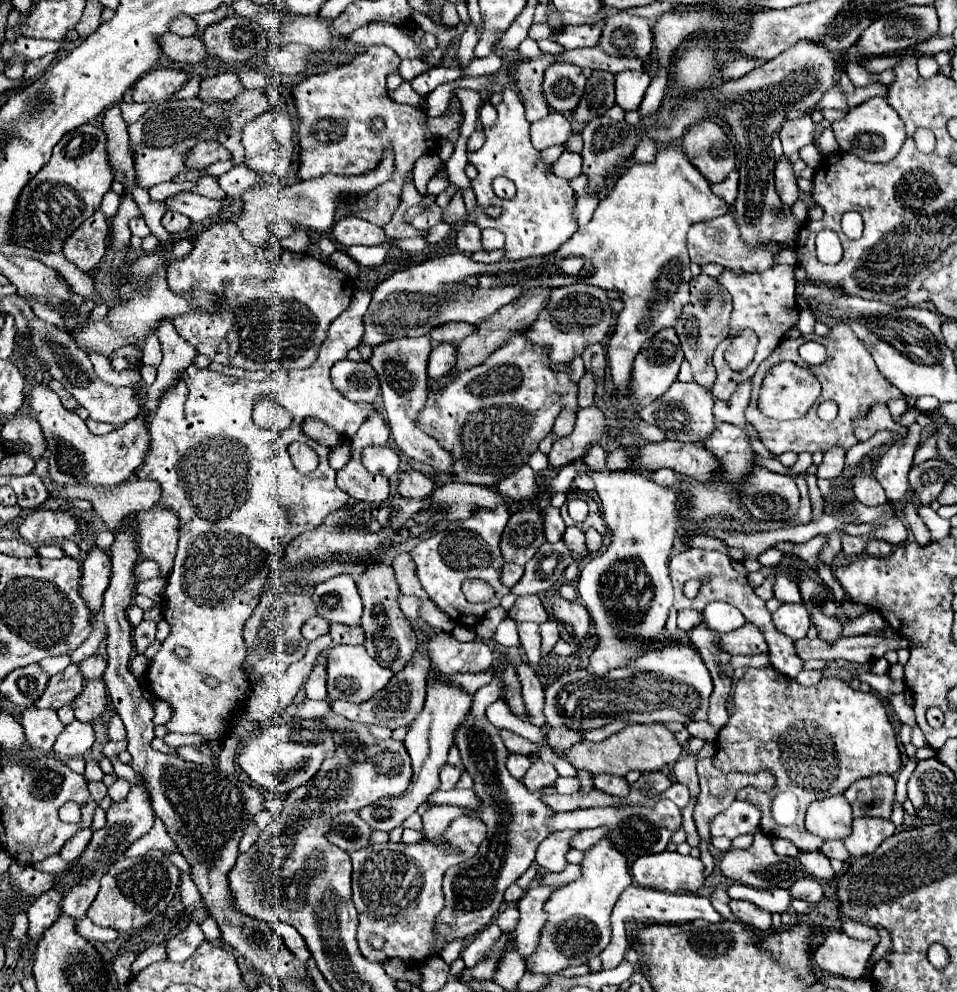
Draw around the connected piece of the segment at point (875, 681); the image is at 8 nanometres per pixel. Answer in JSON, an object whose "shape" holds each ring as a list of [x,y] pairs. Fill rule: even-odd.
{"shape":[[[862,672],[858,678],[860,678],[860,682],[870,684],[872,690],[880,692],[880,694],[886,696],[886,698],[888,698],[892,692],[894,692],[894,694],[902,694],[902,692],[906,690],[906,684],[904,684],[902,680],[892,680],[892,678],[886,676],[886,674],[878,676],[878,674],[872,674],[872,672]]]}

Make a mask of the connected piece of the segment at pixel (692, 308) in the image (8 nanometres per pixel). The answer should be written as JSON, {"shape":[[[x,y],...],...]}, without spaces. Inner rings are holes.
{"shape":[[[700,274],[690,282],[690,304],[684,306],[682,316],[676,324],[676,334],[680,338],[682,350],[686,360],[692,366],[694,382],[700,384],[704,390],[712,390],[716,380],[716,370],[712,366],[712,354],[718,342],[722,342],[728,336],[728,324],[730,324],[730,312],[732,312],[732,297],[730,293],[714,278],[708,278],[706,274]]]}

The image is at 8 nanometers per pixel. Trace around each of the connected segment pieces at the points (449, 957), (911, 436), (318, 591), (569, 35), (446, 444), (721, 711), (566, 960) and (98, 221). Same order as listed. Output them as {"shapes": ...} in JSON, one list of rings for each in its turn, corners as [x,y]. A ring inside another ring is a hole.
{"shapes":[[[[456,940],[456,942],[450,942],[450,944],[446,944],[442,950],[440,950],[440,958],[444,958],[448,964],[452,964],[458,956],[460,956],[460,952],[462,952],[462,948],[464,948],[464,940]]],[[[908,426],[908,434],[894,440],[894,444],[886,450],[886,454],[882,454],[882,458],[874,466],[874,474],[891,502],[900,502],[908,492],[908,472],[912,468],[914,450],[920,442],[920,432],[920,426]]],[[[350,574],[334,576],[312,590],[312,600],[316,604],[316,614],[328,620],[328,624],[340,622],[348,626],[358,626],[362,616],[362,600],[354,578]]],[[[584,24],[584,26],[568,26],[560,32],[554,32],[552,38],[562,44],[566,50],[572,48],[586,48],[586,46],[598,46],[598,40],[602,36],[600,24]]],[[[522,328],[520,332],[510,336],[500,350],[494,350],[484,364],[458,372],[438,392],[432,392],[432,386],[428,386],[428,400],[418,412],[416,422],[420,424],[420,430],[436,438],[444,450],[452,452],[454,482],[468,482],[484,488],[494,488],[498,492],[498,484],[504,478],[520,468],[520,464],[528,464],[528,456],[536,452],[538,444],[552,432],[554,420],[560,410],[578,406],[576,392],[578,386],[568,380],[568,374],[554,372],[550,368],[546,348],[528,342],[526,328]]],[[[702,620],[698,626],[694,626],[688,632],[688,638],[692,646],[700,652],[704,664],[708,666],[712,680],[714,680],[714,692],[710,696],[710,710],[708,710],[708,722],[714,728],[722,728],[728,722],[728,712],[726,712],[726,700],[732,690],[732,676],[734,668],[730,664],[730,654],[720,648],[720,634],[712,632]]],[[[602,838],[584,852],[580,878],[554,890],[544,906],[548,920],[540,934],[538,952],[528,960],[530,972],[558,974],[568,966],[586,964],[592,956],[598,956],[608,946],[608,940],[612,936],[612,908],[618,896],[632,884],[632,876],[626,864],[626,856],[620,854],[620,850],[616,850],[608,838]]],[[[98,210],[88,220],[84,220],[84,224],[80,224],[80,228],[64,242],[62,254],[82,272],[90,272],[106,252],[106,236],[108,222]]]]}

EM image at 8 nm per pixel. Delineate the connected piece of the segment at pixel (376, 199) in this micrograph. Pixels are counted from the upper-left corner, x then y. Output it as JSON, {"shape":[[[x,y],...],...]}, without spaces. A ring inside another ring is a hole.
{"shape":[[[372,46],[364,54],[356,56],[350,64],[330,68],[320,74],[312,74],[292,88],[296,112],[298,112],[298,140],[300,140],[300,168],[298,180],[322,176],[326,172],[340,176],[358,176],[374,170],[386,148],[394,150],[394,174],[388,182],[380,184],[372,192],[360,194],[350,206],[350,214],[364,218],[384,228],[394,210],[398,208],[400,190],[406,174],[412,172],[416,158],[436,150],[438,140],[424,132],[424,120],[428,118],[420,108],[408,104],[396,104],[388,98],[386,76],[398,72],[400,58],[388,46]],[[372,118],[384,118],[386,130],[380,134],[370,132]],[[368,148],[384,148],[382,152],[368,152]]]}

